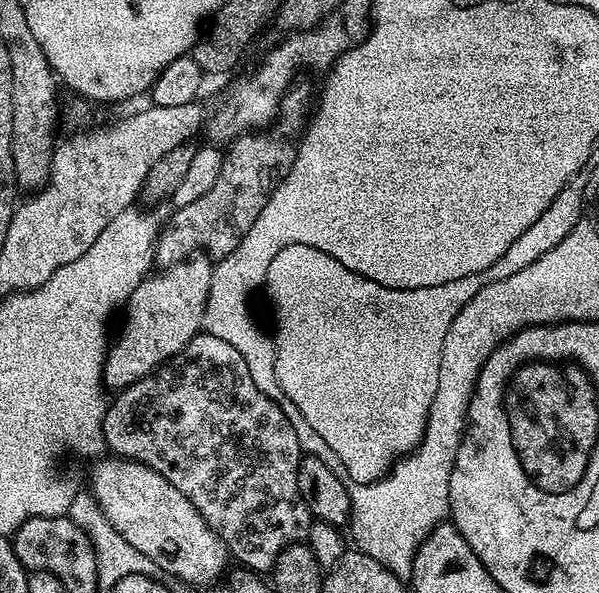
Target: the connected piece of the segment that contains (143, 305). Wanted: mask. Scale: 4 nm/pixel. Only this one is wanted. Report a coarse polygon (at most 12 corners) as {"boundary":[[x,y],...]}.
{"boundary":[[205,259],[154,272],[105,354],[120,391],[202,332]]}

